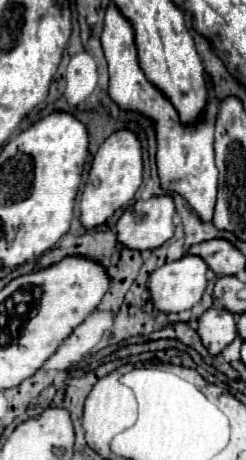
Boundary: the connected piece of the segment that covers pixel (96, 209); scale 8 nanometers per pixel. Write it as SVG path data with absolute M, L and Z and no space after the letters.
M117 130L113 132L97 150L91 172L89 172L89 182L83 190L81 196L81 222L85 228L95 228L103 224L109 216L113 216L115 210L127 206L135 192L139 190L143 182L143 150L141 142L135 132L131 130Z

